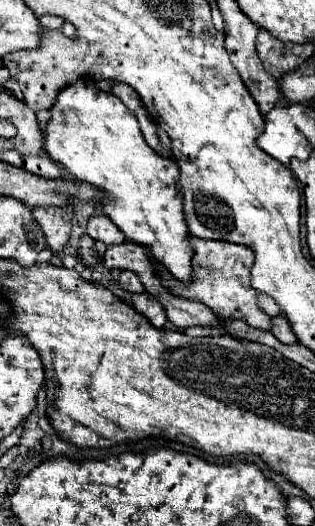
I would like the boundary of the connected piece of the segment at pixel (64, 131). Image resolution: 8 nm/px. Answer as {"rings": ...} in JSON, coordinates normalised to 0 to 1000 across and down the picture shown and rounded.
{"rings":[[[238,154],[200,169],[156,207],[162,230],[149,238],[156,298],[206,314],[244,344],[302,352],[327,367],[321,401],[378,428],[378,439],[422,462],[467,470],[479,485],[524,504],[524,511],[575,538],[606,534],[606,492],[619,485],[600,462],[600,435],[581,405],[581,375],[568,371],[568,317],[556,306],[498,295],[454,264],[429,215],[384,196],[378,184],[314,173],[289,154]]]}

